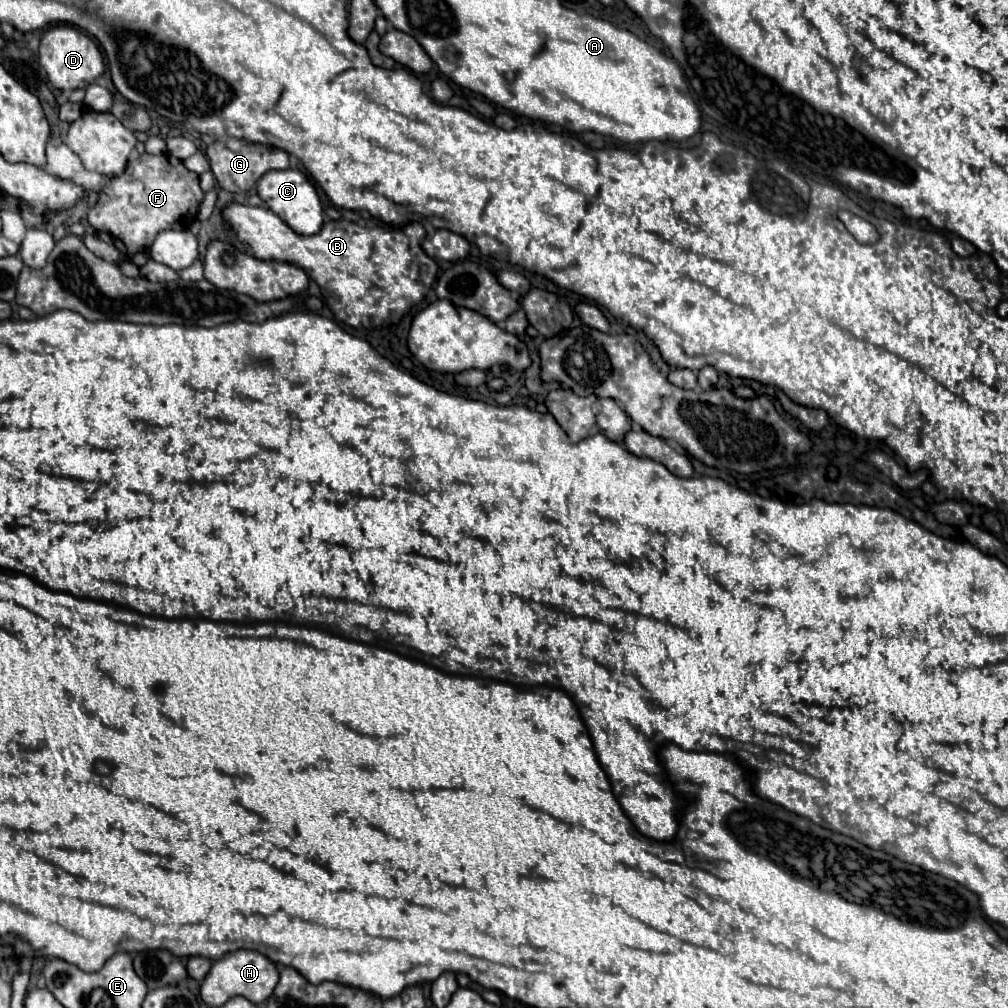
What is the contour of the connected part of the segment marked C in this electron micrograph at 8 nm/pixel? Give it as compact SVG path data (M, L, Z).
M270 170L266 172L260 180L258 180L258 196L268 204L268 208L282 216L282 220L286 220L286 224L290 224L290 228L294 228L294 232L304 234L304 236L312 236L314 232L318 232L318 228L322 228L324 224L324 210L318 198L318 192L314 188L314 184L306 178L304 172L300 170Z

